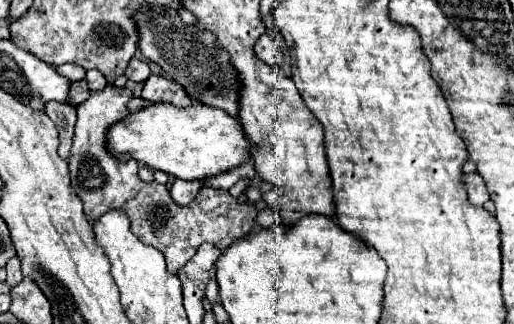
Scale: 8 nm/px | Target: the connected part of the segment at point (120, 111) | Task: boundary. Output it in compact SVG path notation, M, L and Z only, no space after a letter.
M107 85L103 91L91 91L89 99L77 107L75 139L71 147L71 157L67 159L71 185L85 205L85 217L89 217L87 221L95 223L99 215L105 215L105 211L111 209L125 211L131 219L133 235L141 243L161 251L165 255L167 271L177 273L195 255L201 243L213 243L217 249L225 251L233 241L249 235L251 227L255 225L257 209L253 203L241 205L229 191L213 187L203 187L189 205L181 207L173 203L165 185L159 185L157 181L141 181L137 173L139 167L133 159L123 163L111 157L105 151L105 133L113 123L129 115L127 101L131 97L133 93L125 87L117 89L113 85Z

